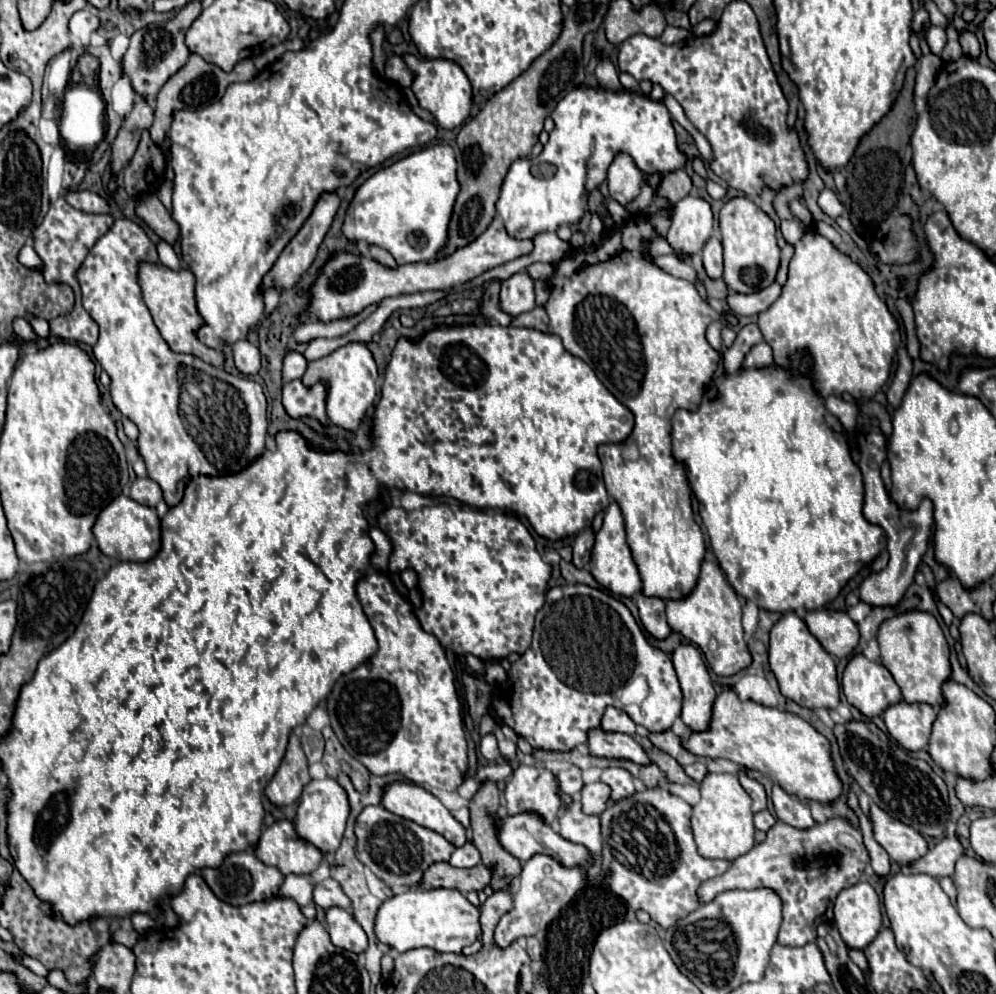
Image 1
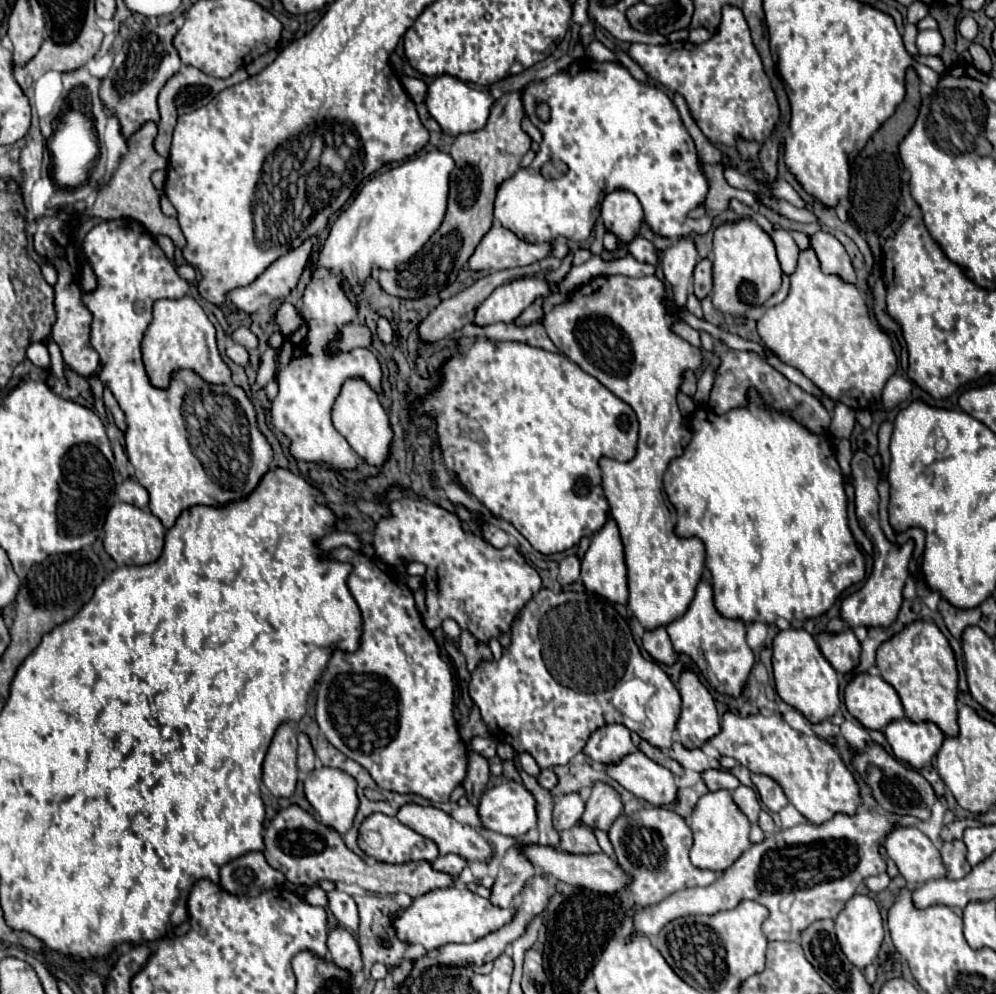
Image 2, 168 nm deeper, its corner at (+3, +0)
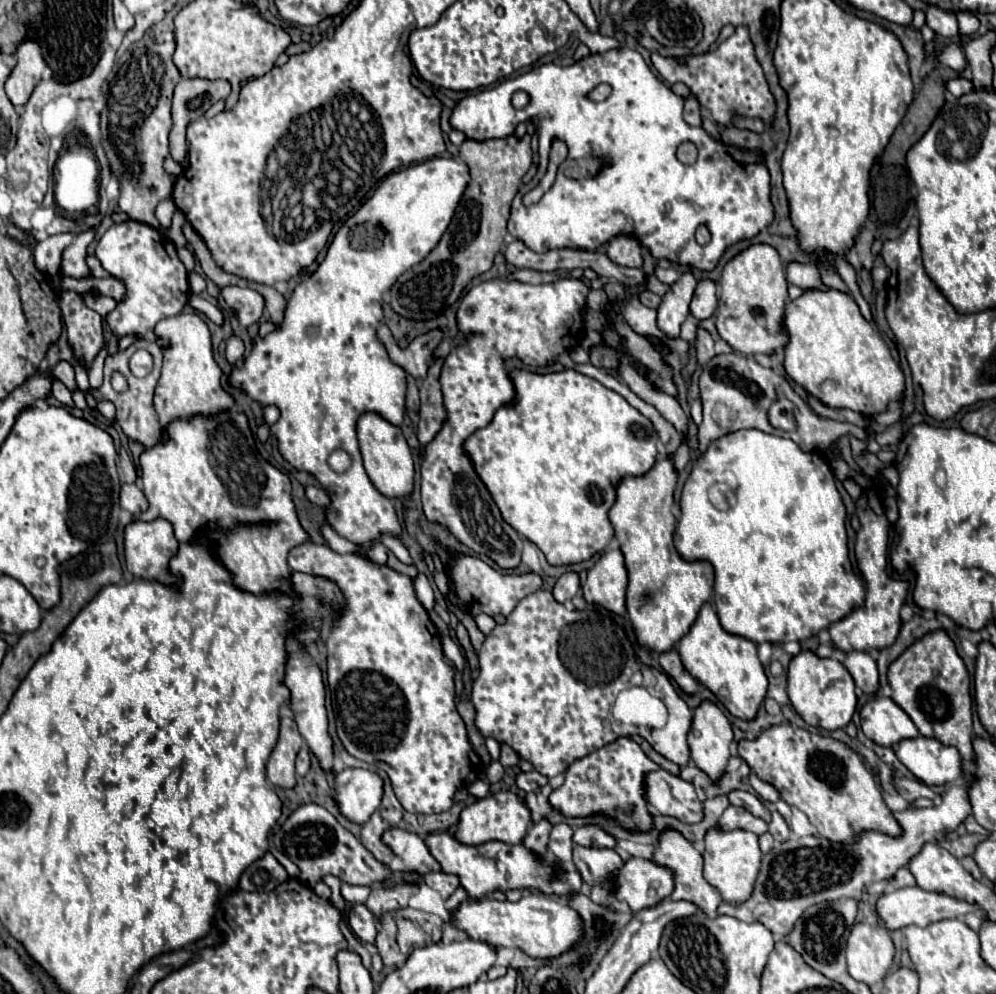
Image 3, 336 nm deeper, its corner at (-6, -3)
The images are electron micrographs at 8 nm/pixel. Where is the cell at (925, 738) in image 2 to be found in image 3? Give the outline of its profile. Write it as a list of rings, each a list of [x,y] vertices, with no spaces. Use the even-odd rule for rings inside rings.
[[[918,736],[896,746],[898,760],[924,784],[938,786],[962,776],[962,760],[956,748],[944,746],[936,738]]]

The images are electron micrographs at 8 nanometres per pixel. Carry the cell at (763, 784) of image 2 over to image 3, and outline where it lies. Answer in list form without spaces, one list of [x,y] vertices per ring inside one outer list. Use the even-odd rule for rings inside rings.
[[[750,774],[750,784],[752,784],[752,788],[758,792],[758,796],[762,800],[766,800],[766,802],[778,802],[780,800],[780,792],[772,784],[762,782],[756,774]]]

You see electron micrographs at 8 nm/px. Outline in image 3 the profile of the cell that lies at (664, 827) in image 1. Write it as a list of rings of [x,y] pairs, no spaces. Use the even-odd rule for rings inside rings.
[[[666,828],[660,832],[656,850],[654,850],[650,860],[662,868],[668,868],[674,876],[674,892],[668,898],[690,900],[690,902],[698,904],[706,916],[710,916],[710,918],[716,916],[716,908],[722,902],[722,896],[720,896],[720,892],[716,892],[716,888],[712,888],[712,884],[708,884],[704,880],[704,876],[702,876],[702,854],[696,850],[696,846],[690,840],[686,840],[678,830]]]

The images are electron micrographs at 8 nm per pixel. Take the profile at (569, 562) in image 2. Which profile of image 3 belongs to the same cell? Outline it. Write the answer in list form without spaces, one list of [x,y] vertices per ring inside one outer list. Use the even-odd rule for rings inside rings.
[[[566,572],[566,574],[562,574],[562,576],[558,578],[552,594],[554,594],[554,598],[556,598],[558,602],[566,602],[566,600],[570,600],[578,590],[580,590],[580,576],[578,576],[576,572]]]

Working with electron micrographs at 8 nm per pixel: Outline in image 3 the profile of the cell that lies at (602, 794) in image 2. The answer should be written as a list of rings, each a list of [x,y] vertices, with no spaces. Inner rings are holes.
[[[586,824],[586,826],[576,828],[574,842],[580,846],[598,846],[598,848],[614,848],[616,846],[616,838],[598,824]]]

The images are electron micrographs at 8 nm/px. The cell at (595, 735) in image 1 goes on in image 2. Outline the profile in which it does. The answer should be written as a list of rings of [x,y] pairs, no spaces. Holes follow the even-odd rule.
[[[633,753],[631,757],[623,757],[619,765],[609,765],[605,771],[627,791],[631,791],[635,797],[645,799],[647,803],[655,807],[663,805],[675,805],[679,801],[679,787],[673,777],[673,773],[649,757],[643,757],[643,753]]]

